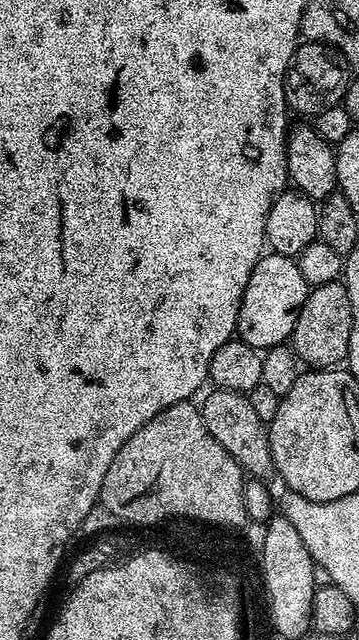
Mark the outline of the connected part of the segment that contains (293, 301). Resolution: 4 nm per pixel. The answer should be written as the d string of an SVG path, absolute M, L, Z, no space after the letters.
M262 255L255 270L251 270L251 278L247 278L247 290L243 290L236 335L244 344L250 344L258 350L286 343L293 335L299 310L309 297L310 291L311 287L300 273L300 266L294 257Z

